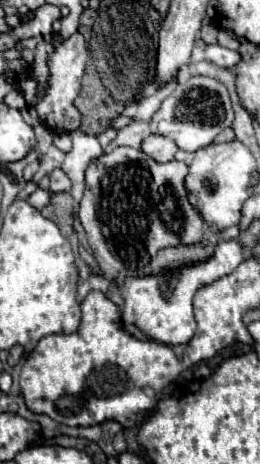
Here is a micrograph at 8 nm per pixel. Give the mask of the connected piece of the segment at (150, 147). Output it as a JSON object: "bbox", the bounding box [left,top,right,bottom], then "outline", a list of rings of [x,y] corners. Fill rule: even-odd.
{"bbox":[141,134,177,162],"outline":[[[151,134],[149,138],[143,140],[141,150],[157,162],[169,162],[169,160],[173,160],[173,156],[177,152],[177,146],[169,138],[163,138],[159,134]]]}

